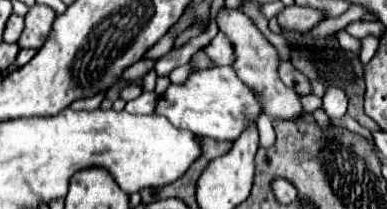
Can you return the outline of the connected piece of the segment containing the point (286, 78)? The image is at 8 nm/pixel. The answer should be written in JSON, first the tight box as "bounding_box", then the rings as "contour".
{"bounding_box":[278,63,310,95],"contour":[[[282,63],[282,65],[278,67],[278,75],[280,75],[280,81],[282,81],[286,87],[294,89],[296,93],[300,93],[300,95],[310,93],[308,79],[306,79],[298,69],[294,69],[294,65],[284,65],[284,63]]]}

